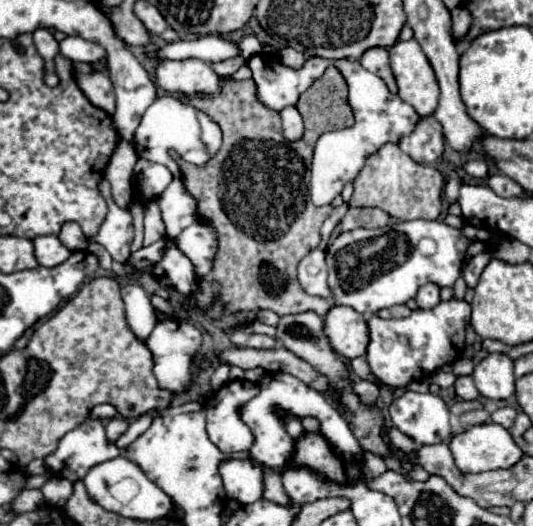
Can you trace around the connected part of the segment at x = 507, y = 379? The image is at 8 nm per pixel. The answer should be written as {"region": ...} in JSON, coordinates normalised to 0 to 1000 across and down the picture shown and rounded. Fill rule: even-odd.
{"region":[[[917,671],[887,702],[895,743],[914,759],[955,759],[966,747],[966,694],[944,671]]]}

